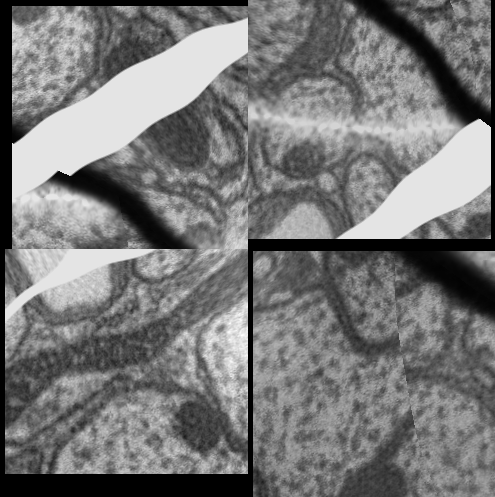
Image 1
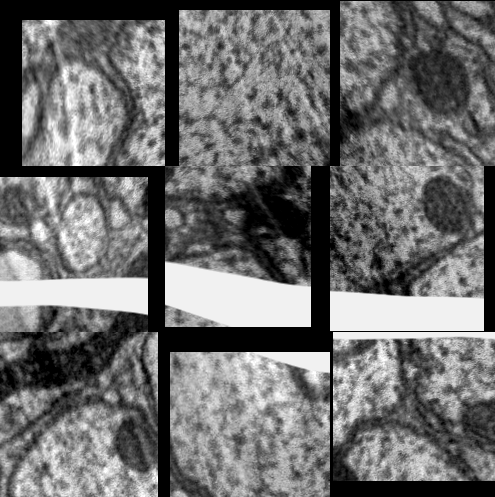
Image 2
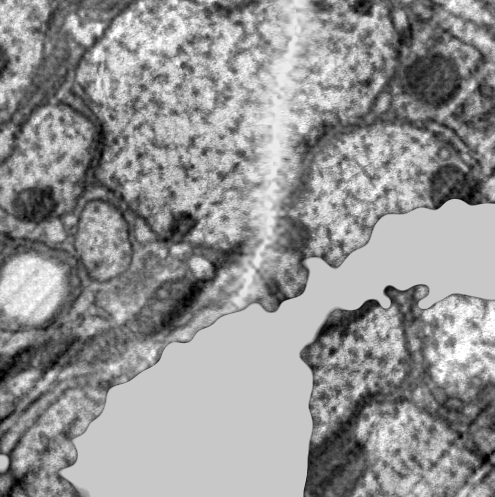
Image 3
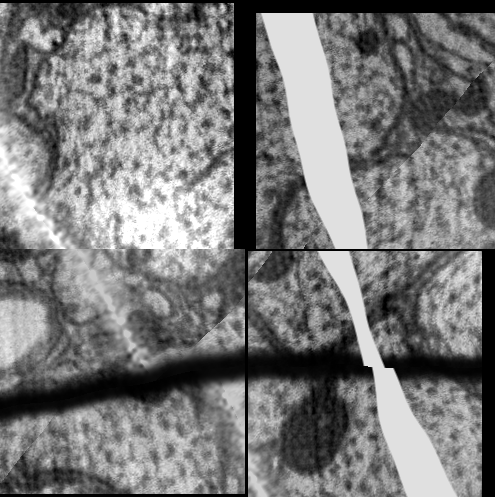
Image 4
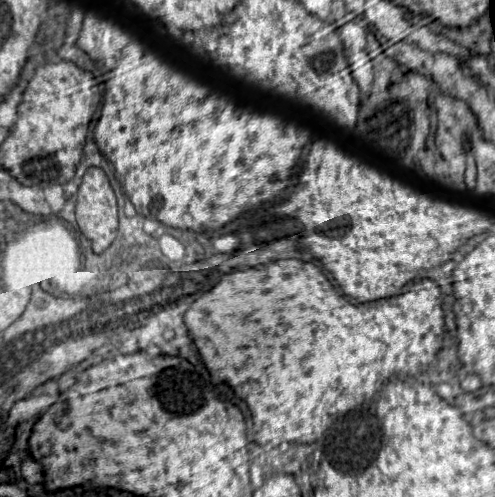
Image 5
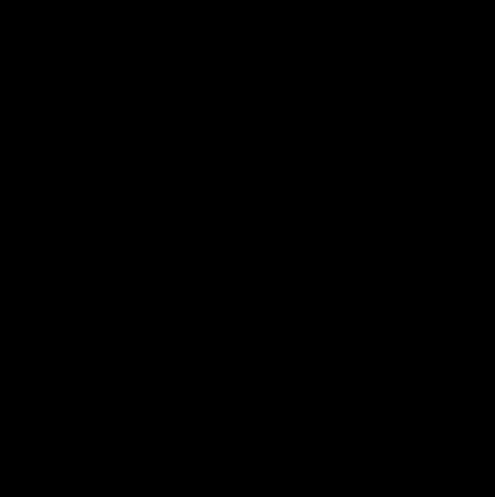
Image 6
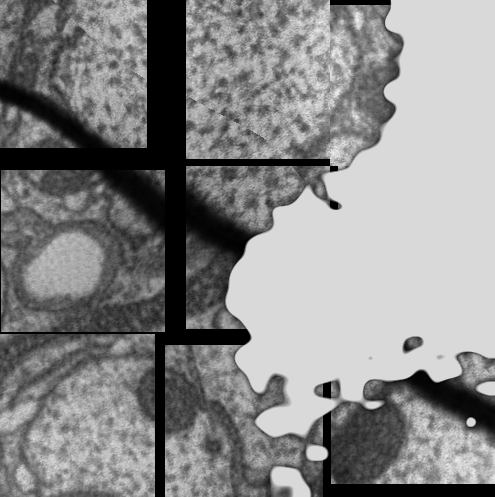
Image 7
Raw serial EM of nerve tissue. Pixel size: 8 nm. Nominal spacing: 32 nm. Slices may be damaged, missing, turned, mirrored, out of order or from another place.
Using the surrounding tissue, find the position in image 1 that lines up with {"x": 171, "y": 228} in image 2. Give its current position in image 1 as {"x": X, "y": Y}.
{"x": 259, "y": 278}

